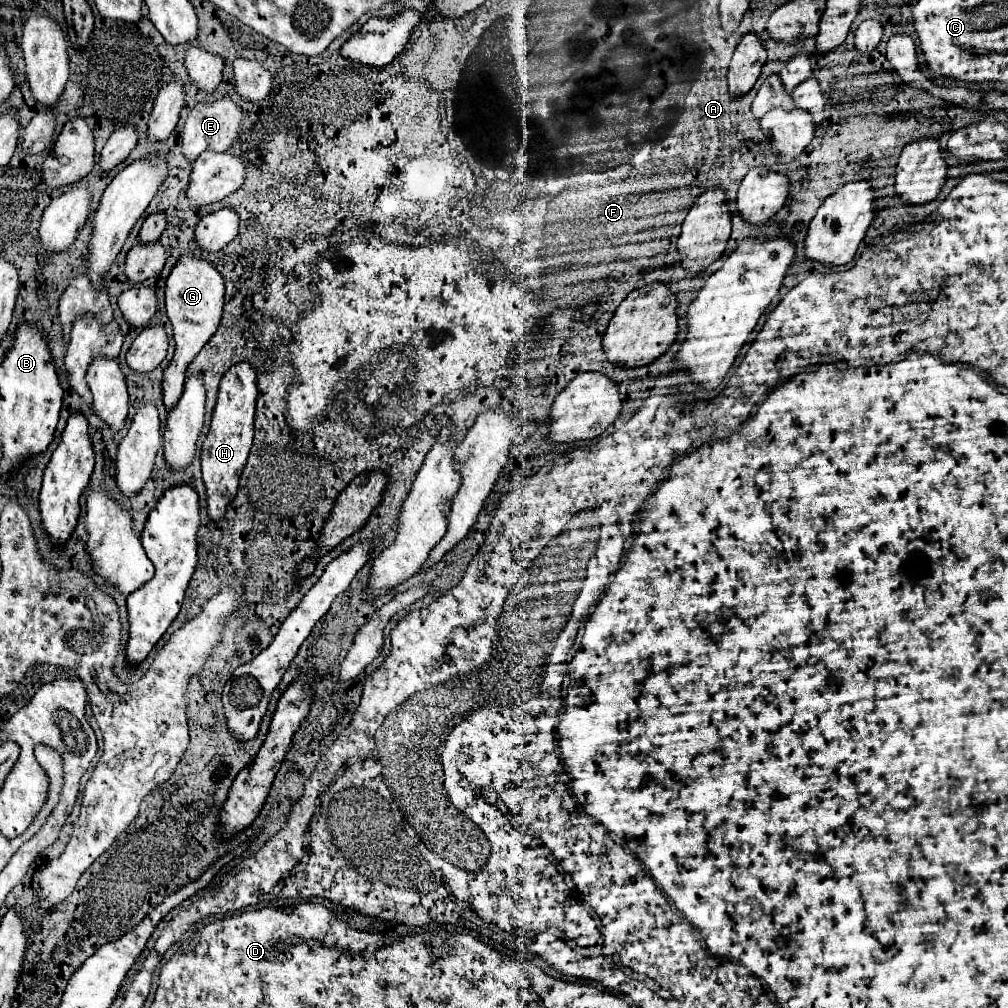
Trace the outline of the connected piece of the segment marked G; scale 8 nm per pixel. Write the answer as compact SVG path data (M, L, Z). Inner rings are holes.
M182 254L178 264L170 270L166 278L166 312L172 322L174 340L176 340L176 354L168 370L164 372L164 380L162 380L164 404L168 410L178 402L178 396L182 394L186 366L194 360L194 356L202 350L202 346L218 330L222 308L224 308L224 290L226 286L224 286L222 274L214 268L214 264L206 262L202 256Z

